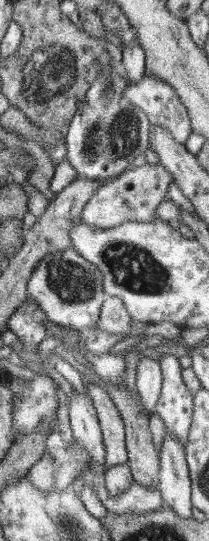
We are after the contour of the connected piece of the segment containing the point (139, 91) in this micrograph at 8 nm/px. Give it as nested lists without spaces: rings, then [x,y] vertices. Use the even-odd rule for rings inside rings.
[[[145,76],[127,87],[123,96],[146,113],[151,125],[167,128],[173,139],[185,146],[192,132],[191,120],[172,85],[161,78]]]

